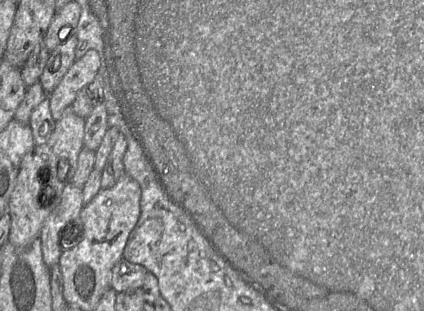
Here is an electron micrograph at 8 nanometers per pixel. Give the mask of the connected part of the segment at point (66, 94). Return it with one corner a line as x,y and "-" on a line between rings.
89,50
72,64
55,90
49,95
50,111
55,121
62,117
66,109
71,108
79,91
94,80
99,67
100,57
95,50

